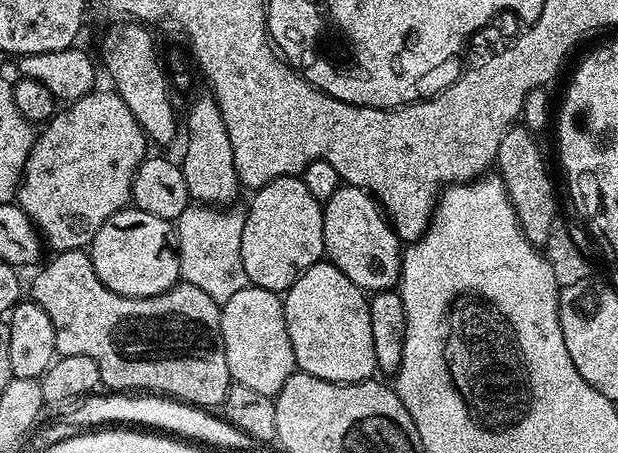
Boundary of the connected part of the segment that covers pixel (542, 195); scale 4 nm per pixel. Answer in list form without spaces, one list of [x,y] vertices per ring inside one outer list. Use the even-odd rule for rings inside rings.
[[[525,126],[508,129],[504,138],[500,138],[496,172],[502,177],[522,233],[526,235],[528,242],[543,246],[542,244],[549,242],[554,219],[558,216],[558,200],[554,197],[554,180],[546,169],[546,160],[542,157],[538,139],[539,137]]]

